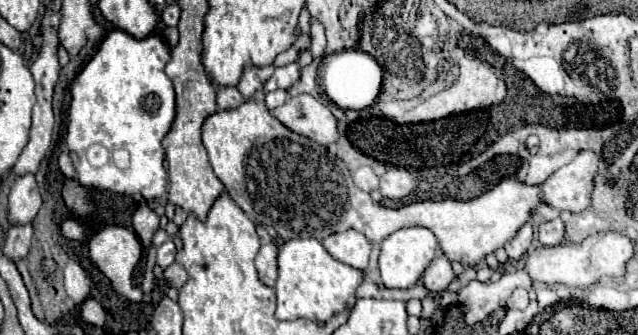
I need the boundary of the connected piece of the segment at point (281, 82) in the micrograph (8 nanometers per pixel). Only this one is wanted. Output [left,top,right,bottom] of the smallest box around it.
[261,62,301,94]

